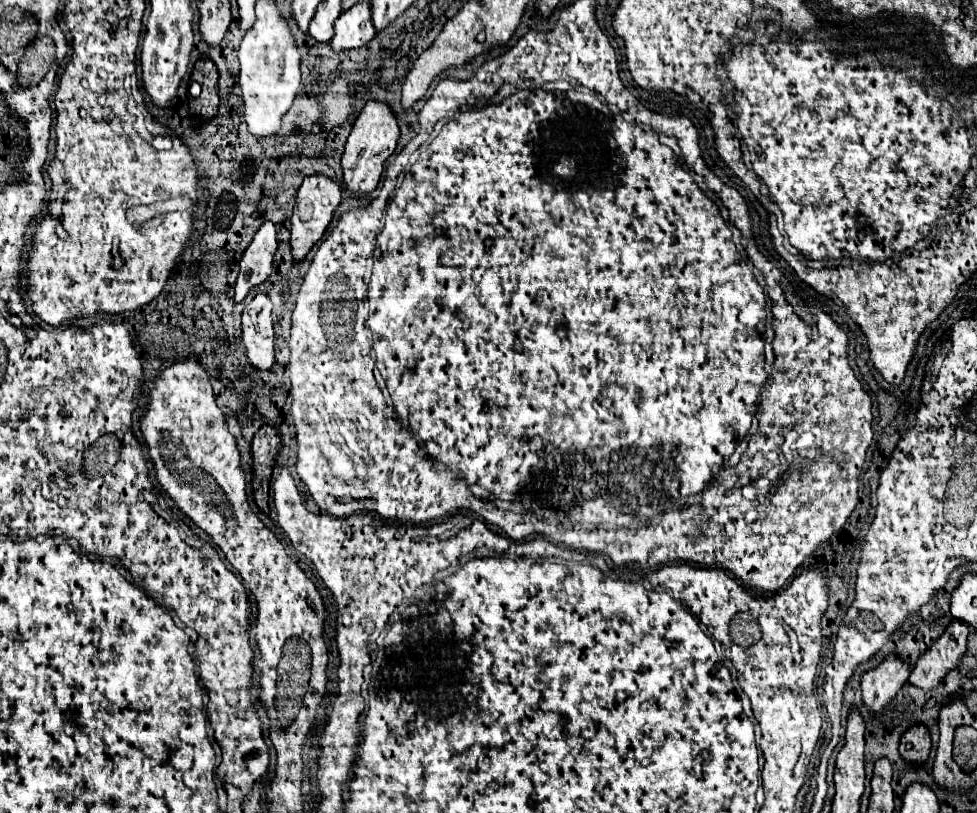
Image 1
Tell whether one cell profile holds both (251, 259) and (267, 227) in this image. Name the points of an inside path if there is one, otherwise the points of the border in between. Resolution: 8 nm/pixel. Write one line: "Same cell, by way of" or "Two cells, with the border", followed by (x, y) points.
Same cell, by way of (261, 245)

